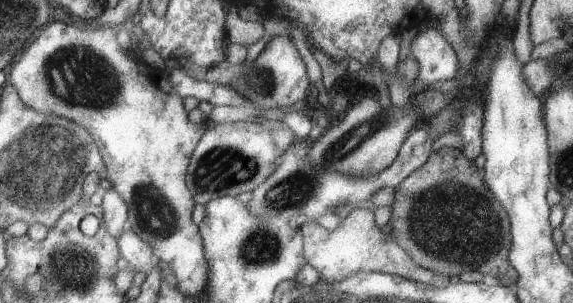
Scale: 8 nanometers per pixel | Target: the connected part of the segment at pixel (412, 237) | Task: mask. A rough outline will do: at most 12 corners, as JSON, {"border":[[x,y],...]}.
{"border":[[443,147],[395,189],[390,235],[422,268],[511,287],[510,219]]}

